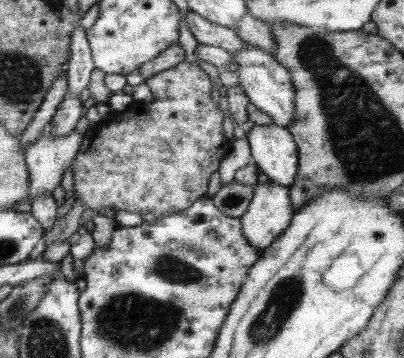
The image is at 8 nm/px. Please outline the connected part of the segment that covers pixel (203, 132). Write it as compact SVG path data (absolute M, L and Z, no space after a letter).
M182 61L150 76L145 84L153 97L150 103L132 101L124 111L109 113L104 126L84 134L70 166L74 202L66 214L44 232L46 247L54 242L68 242L68 237L80 228L80 216L84 209L90 208L94 213L104 207L139 214L151 212L158 218L162 214L186 211L206 192L210 174L216 172L218 162L224 160L224 154L231 148L222 134L221 111L208 94L206 74L200 67Z

